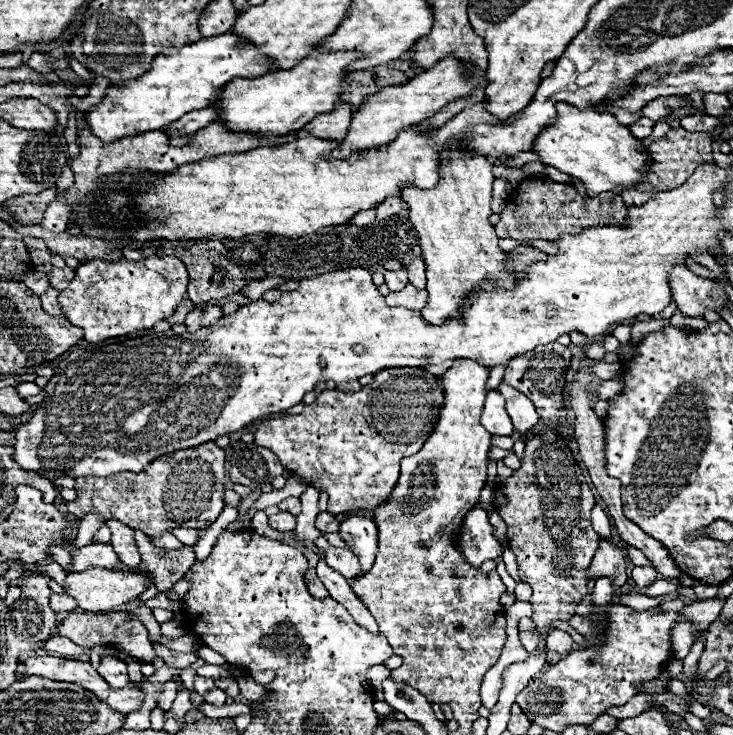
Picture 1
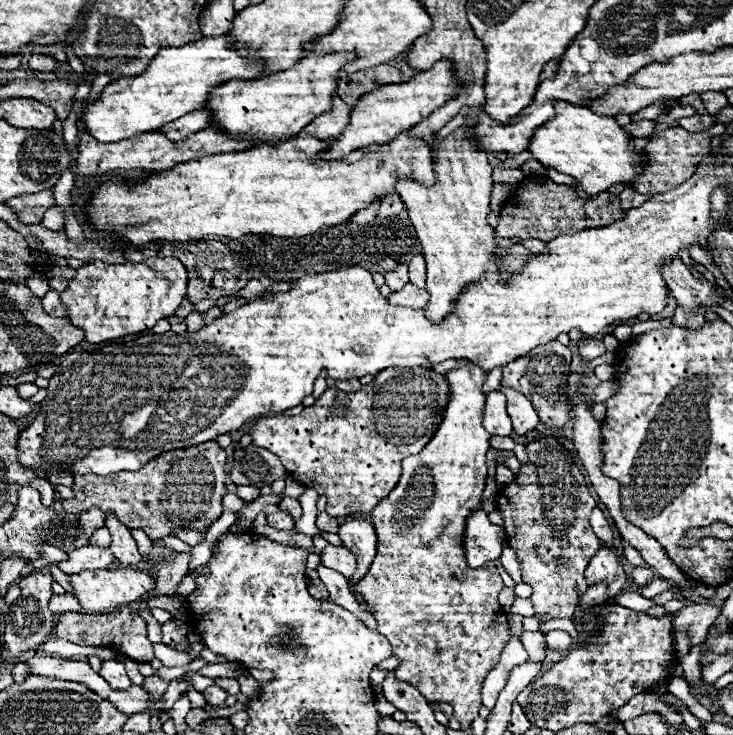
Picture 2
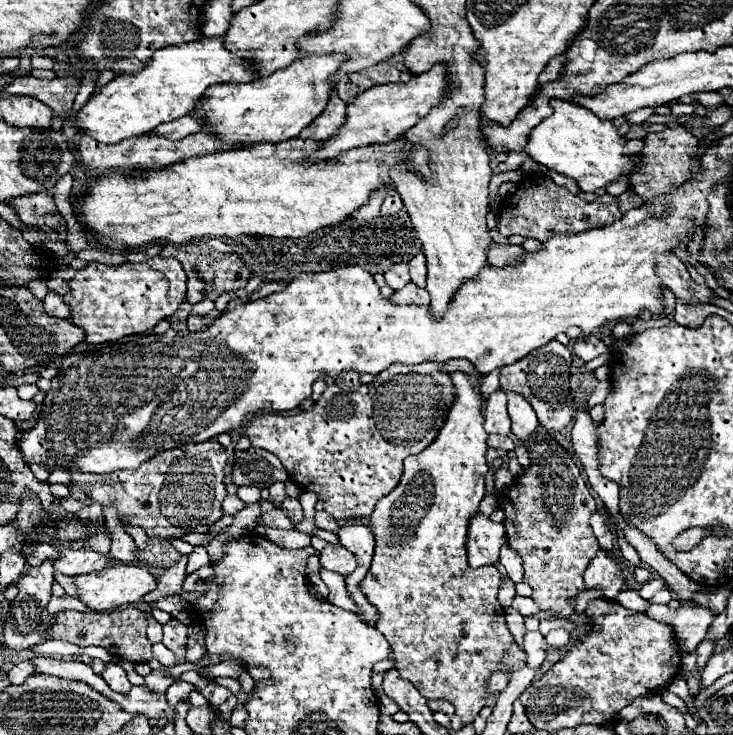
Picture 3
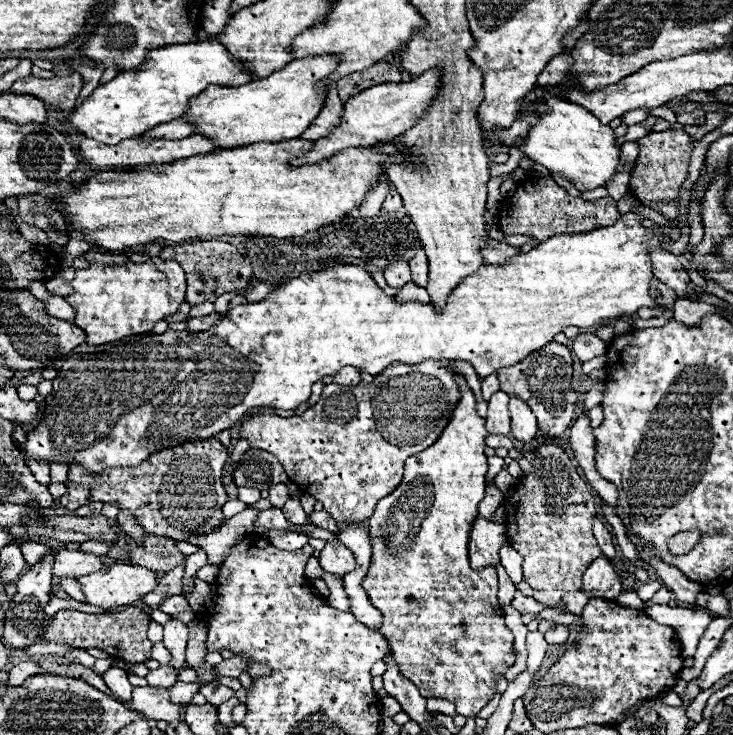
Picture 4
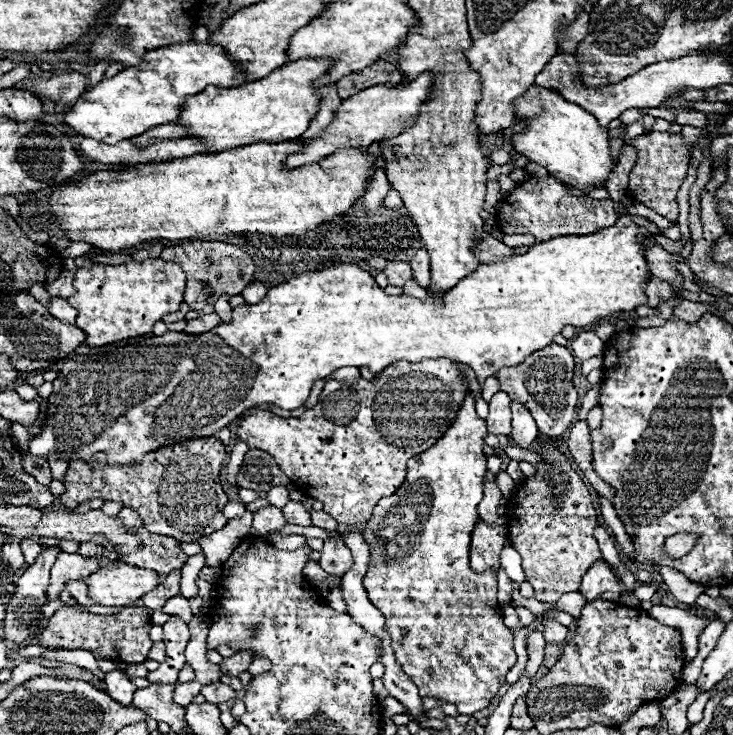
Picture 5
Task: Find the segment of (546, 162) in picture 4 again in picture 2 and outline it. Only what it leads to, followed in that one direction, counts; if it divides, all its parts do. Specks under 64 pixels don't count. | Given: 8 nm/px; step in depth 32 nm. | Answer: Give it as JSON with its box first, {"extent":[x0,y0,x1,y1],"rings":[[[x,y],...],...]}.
{"extent":[528,100,644,196],"rings":[[[562,100],[554,102],[554,108],[556,116],[542,124],[532,138],[528,150],[534,158],[548,168],[556,168],[558,172],[576,178],[590,196],[608,192],[616,184],[632,186],[632,180],[636,180],[640,168],[644,168],[644,154],[630,148],[632,136],[616,124],[616,118],[600,116],[590,108],[564,104]]]}

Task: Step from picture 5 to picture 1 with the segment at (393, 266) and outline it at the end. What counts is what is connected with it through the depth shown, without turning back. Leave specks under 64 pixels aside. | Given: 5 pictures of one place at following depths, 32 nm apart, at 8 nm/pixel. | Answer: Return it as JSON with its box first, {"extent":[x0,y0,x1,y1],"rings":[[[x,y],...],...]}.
{"extent":[386,268,408,292],"rings":[[[406,268],[404,270],[398,270],[398,272],[386,272],[386,284],[392,292],[398,292],[402,290],[406,284],[408,284],[408,274],[406,274]]]}

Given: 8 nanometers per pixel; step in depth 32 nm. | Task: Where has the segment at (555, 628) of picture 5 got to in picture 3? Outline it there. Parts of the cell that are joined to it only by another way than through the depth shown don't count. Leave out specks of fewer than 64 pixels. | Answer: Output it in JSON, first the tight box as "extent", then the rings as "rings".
{"extent":[546,630,570,648],"rings":[[[552,630],[546,634],[546,642],[552,648],[566,648],[570,644],[570,634],[566,630]]]}

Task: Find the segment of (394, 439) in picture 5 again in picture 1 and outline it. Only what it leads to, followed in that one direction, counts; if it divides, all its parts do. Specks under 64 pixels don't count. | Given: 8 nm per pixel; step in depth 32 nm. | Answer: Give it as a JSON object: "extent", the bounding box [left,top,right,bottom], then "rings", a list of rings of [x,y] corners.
{"extent":[254,368,444,514],"rings":[[[386,368],[374,374],[374,380],[362,386],[360,392],[346,394],[324,390],[314,404],[304,406],[302,414],[272,416],[260,420],[254,428],[254,442],[270,448],[284,468],[300,474],[316,490],[328,492],[328,512],[344,514],[350,510],[374,510],[384,502],[400,476],[400,460],[416,454],[434,430],[438,412],[444,400],[442,384],[434,374],[424,374],[420,368]]]}

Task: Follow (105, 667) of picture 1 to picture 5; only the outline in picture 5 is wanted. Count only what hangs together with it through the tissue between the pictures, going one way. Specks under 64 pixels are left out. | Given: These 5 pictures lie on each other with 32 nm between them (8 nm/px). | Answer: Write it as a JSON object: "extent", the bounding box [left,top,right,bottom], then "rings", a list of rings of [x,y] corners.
{"extent":[104,670,136,706],"rings":[[[110,670],[104,674],[104,682],[106,682],[106,692],[116,700],[120,702],[122,706],[130,706],[132,704],[132,696],[134,696],[134,690],[136,686],[130,684],[128,676],[122,672],[122,670]]]}

